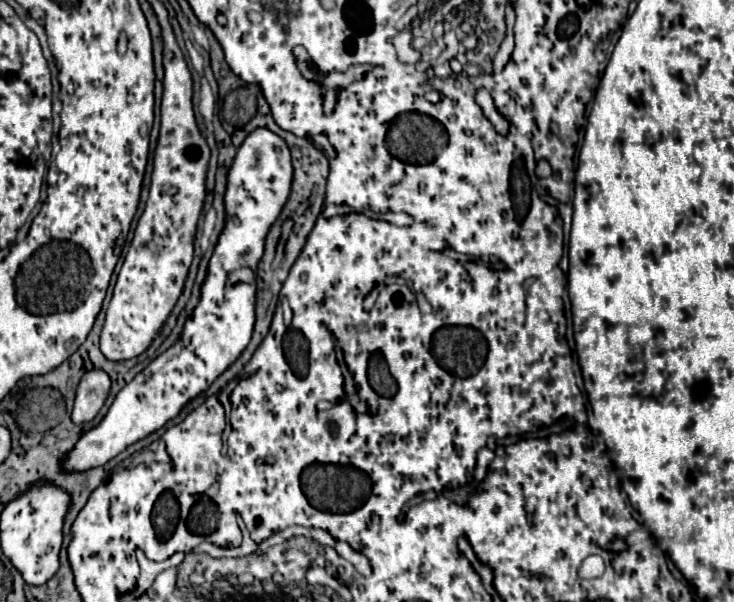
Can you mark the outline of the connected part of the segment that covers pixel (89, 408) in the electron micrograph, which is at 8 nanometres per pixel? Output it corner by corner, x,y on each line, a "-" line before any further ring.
88,372
88,376
80,380
72,410
74,424
84,424
94,420
94,416
100,412
110,394
110,384
112,382
106,372

